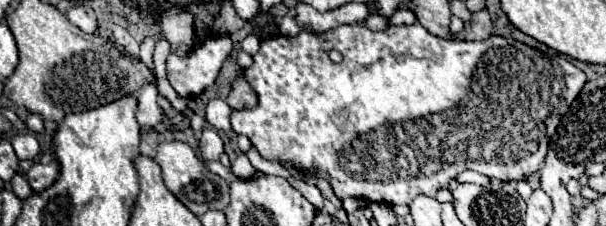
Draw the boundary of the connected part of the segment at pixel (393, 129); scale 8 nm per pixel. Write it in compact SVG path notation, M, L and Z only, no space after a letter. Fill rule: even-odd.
M343 24L343 26L337 26L337 28L333 28L333 30L329 30L329 32L325 32L325 34L313 34L313 32L301 32L299 36L277 36L277 38L269 38L269 40L265 40L263 44L261 44L261 48L259 48L259 52L253 56L253 66L251 68L247 68L245 70L245 80L251 84L251 88L257 92L257 96L259 96L259 104L257 104L257 108L251 108L251 110L241 110L241 112L233 112L231 114L231 126L233 126L233 130L237 132L237 134L245 134L251 142L253 142L253 146L259 150L259 154L265 158L265 160L281 160L281 162L289 162L291 166L295 166L295 168L299 168L299 170L311 170L311 172L317 172L317 174L321 174L323 178L327 178L329 182L331 182L331 186L333 186L333 192L337 194L337 198L363 198L363 200L371 200L371 202L387 202L387 204L409 204L415 196L419 196L419 194L425 194L425 196L435 196L437 194L437 190L439 188L445 188L447 186L447 182L449 180L453 180L459 172L463 172L463 170L475 170L475 172L479 172L479 174L485 174L485 176L489 176L489 178L497 178L497 180L501 180L501 182L517 182L517 180L523 180L523 178L527 178L527 176L533 176L537 170L539 170L539 166L541 166L541 162L545 160L545 154L547 154L547 148L549 148L549 138L551 138L551 134L555 132L555 128L559 126L559 122L561 122L561 116L569 110L569 106L571 106L571 102L577 98L577 94L581 92L581 88L583 88L583 84L587 82L587 76L585 76L585 72L583 70L579 70L575 64L571 64L567 58L563 58L563 56L551 56L551 54L543 54L543 52L537 52L535 48L529 48L529 46L525 46L525 44L521 44L521 42L517 42L517 40L513 40L513 38L501 38L501 36L491 36L491 38L487 38L487 40L483 40L483 42L465 42L465 40L457 40L457 38L439 38L439 36L433 36L433 34L429 34L423 26L417 26L417 24L411 24L411 26L391 26L391 28L387 28L387 30L381 30L381 32L373 32L373 30L369 30L369 28L365 28L365 26L361 26L361 24ZM327 50L339 50L341 54L343 54L343 62L341 64L333 64L331 60L329 60L329 56L327 56ZM435 114L445 114L445 120L447 122L443 122L445 126L443 126L443 132L439 130L439 128L435 128L435 132L433 132L433 116Z

